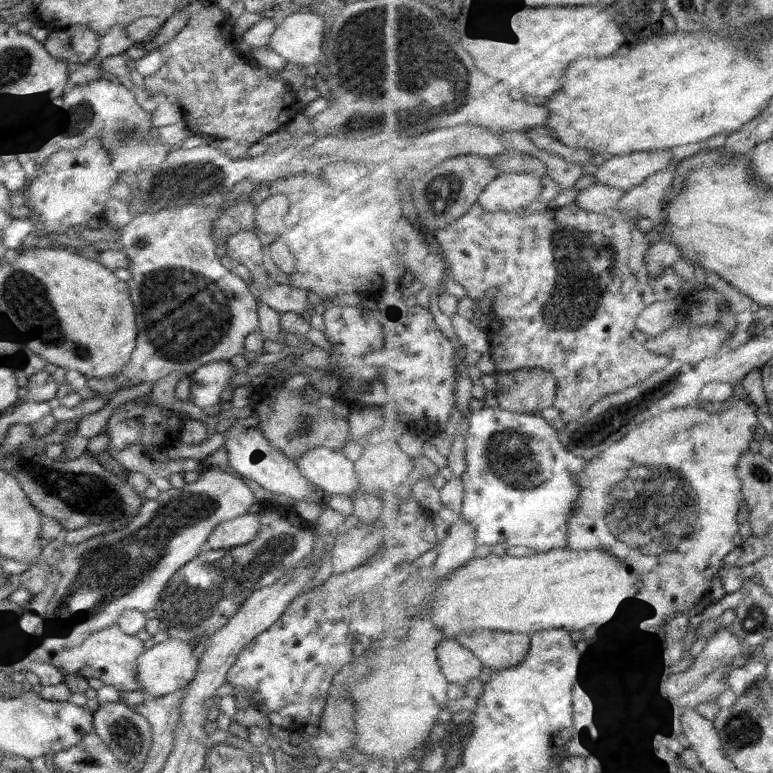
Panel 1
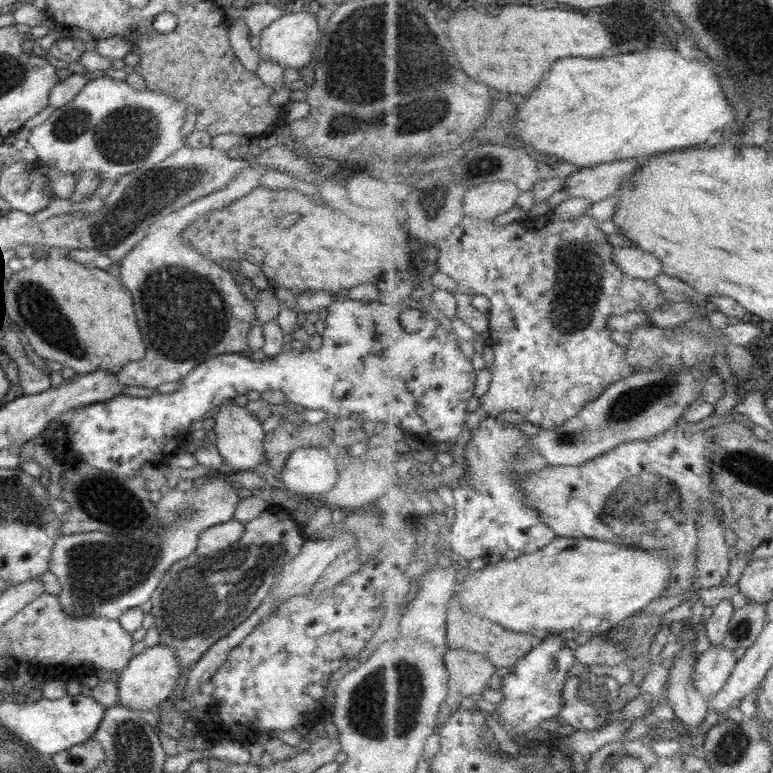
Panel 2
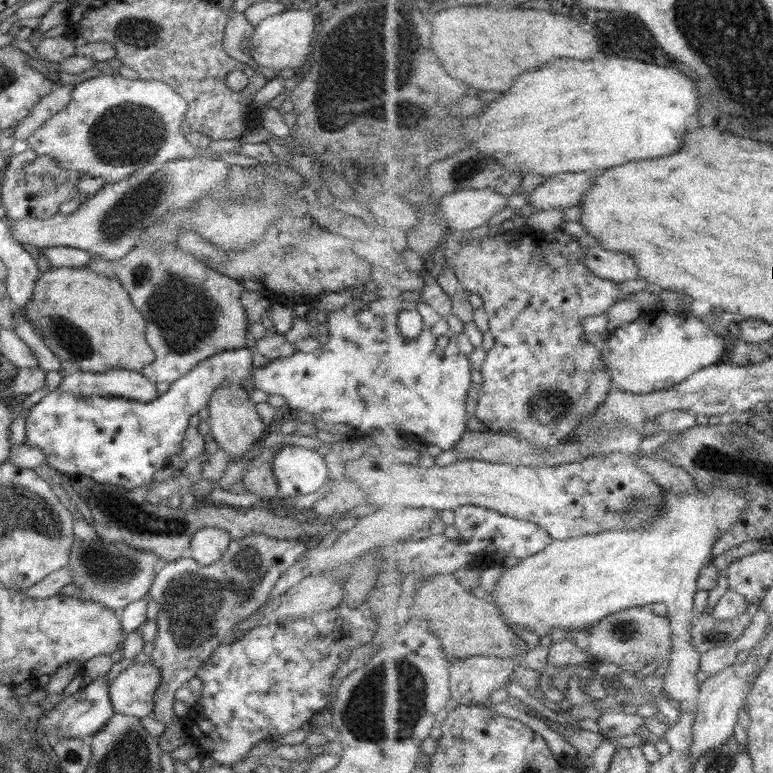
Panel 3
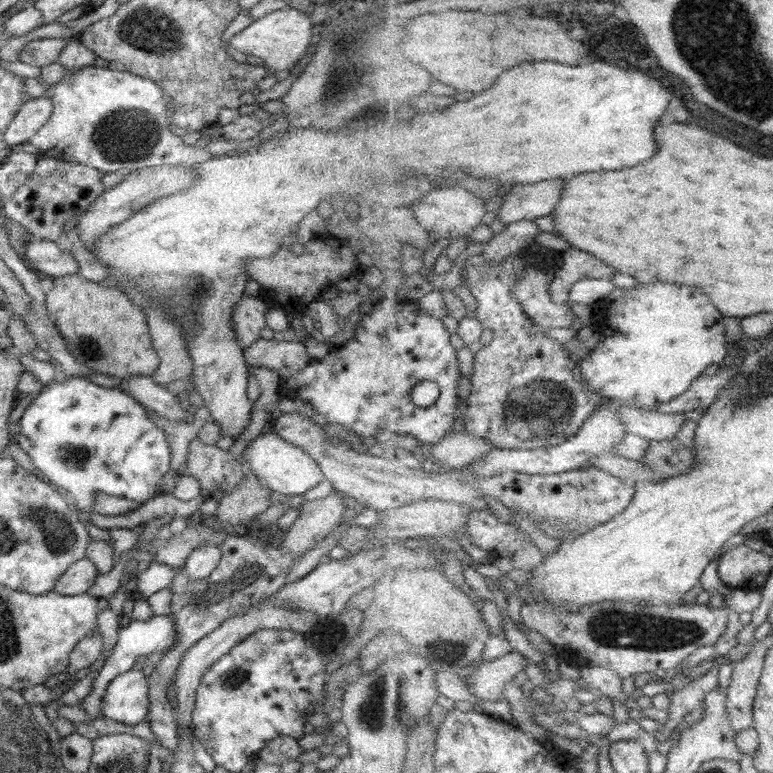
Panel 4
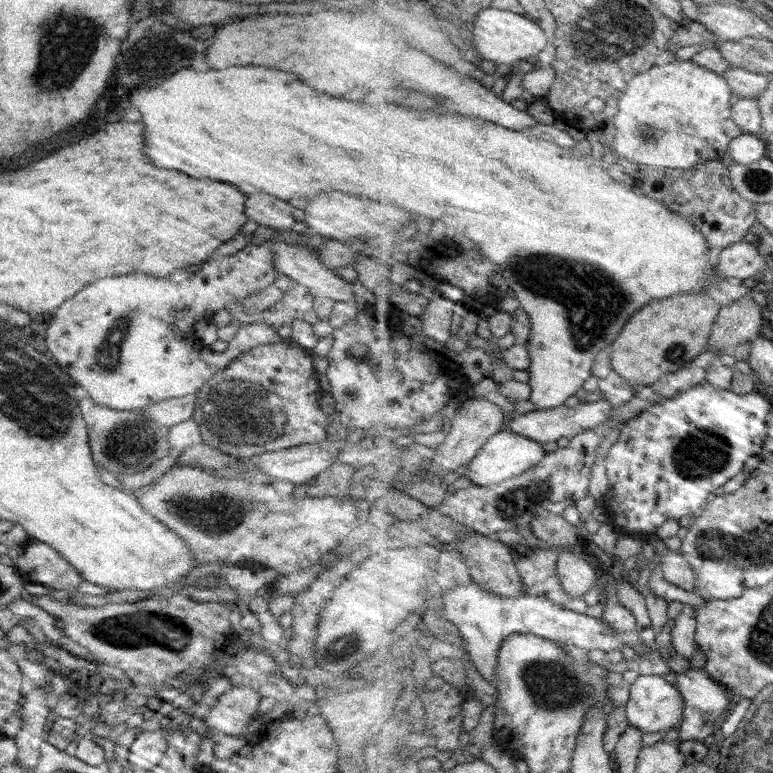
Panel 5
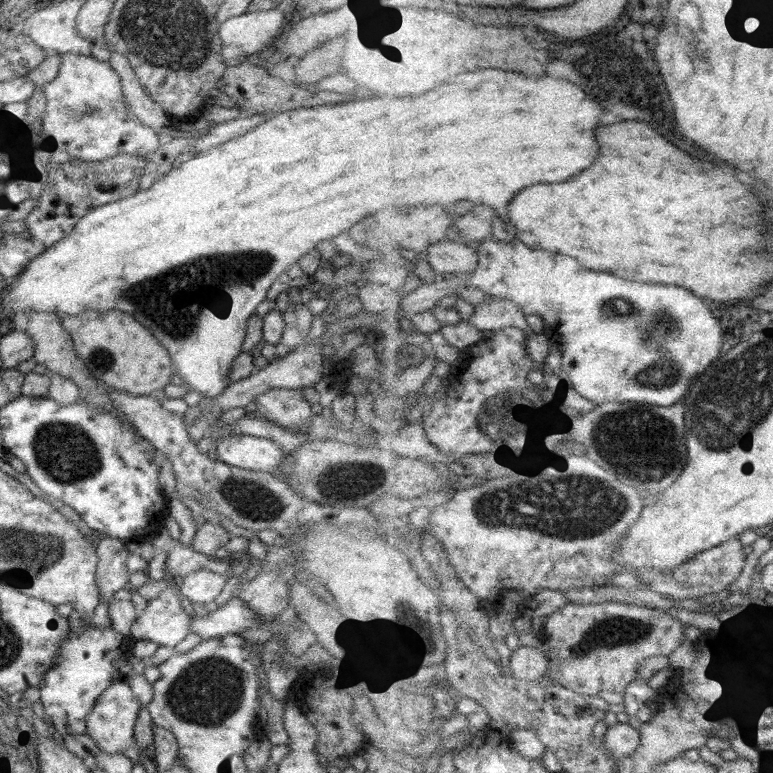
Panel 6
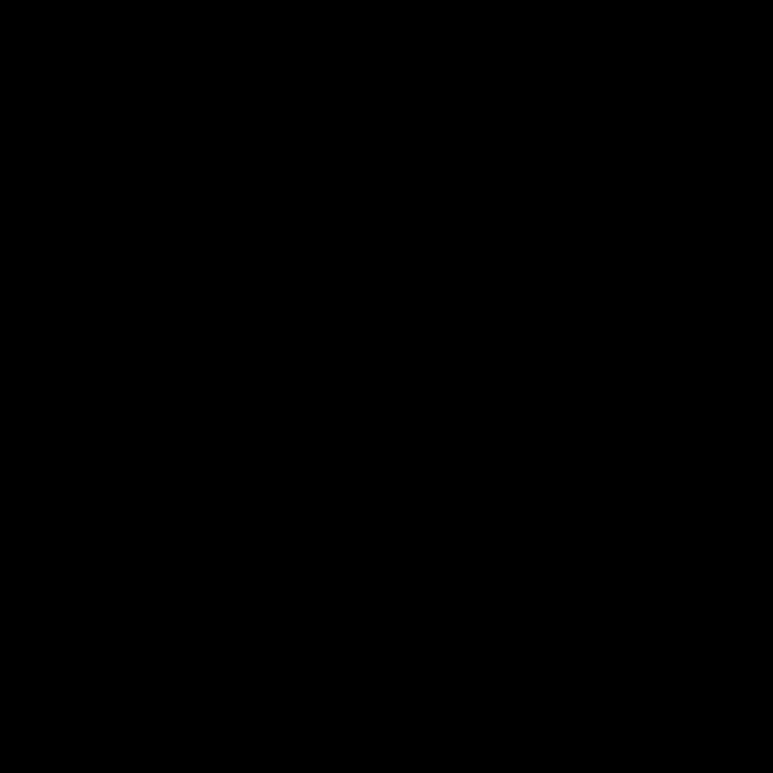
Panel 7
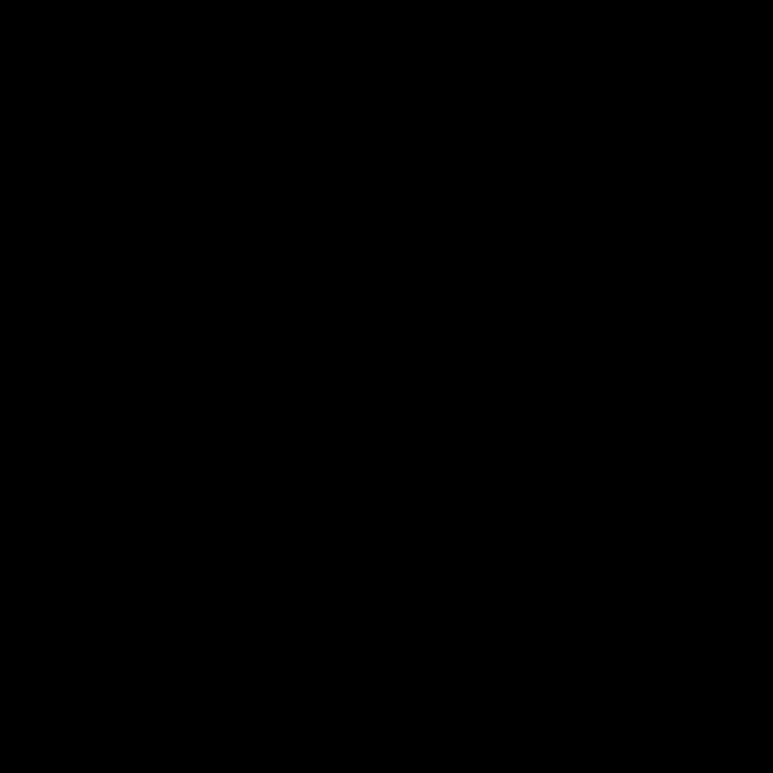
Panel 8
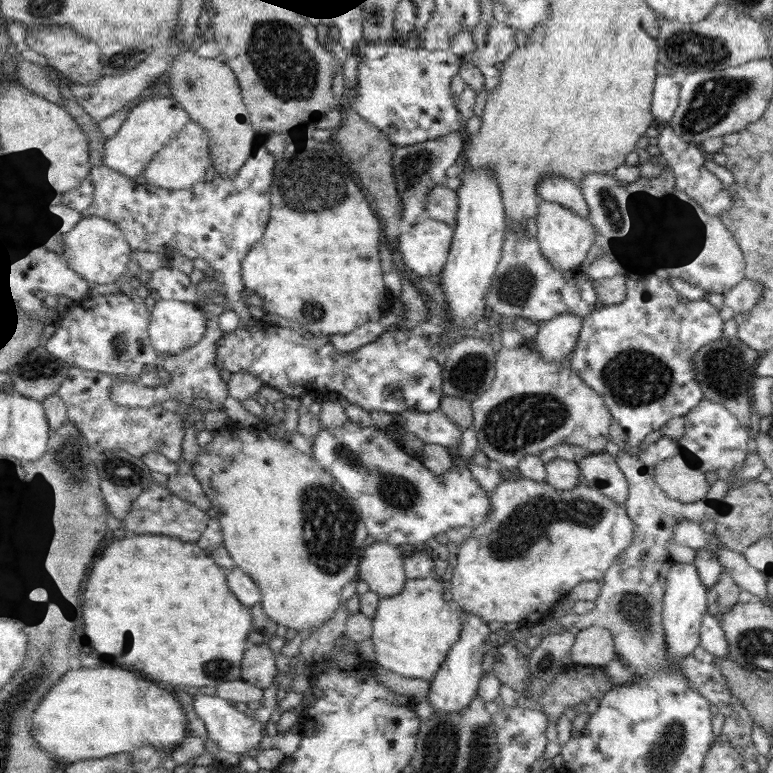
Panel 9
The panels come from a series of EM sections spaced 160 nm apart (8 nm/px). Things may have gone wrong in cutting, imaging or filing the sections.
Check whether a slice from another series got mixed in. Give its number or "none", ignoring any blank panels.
9

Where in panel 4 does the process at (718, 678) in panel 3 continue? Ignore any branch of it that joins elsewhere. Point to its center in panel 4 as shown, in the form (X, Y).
(714, 738)

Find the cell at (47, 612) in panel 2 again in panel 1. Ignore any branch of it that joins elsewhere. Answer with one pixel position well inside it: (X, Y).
(110, 656)

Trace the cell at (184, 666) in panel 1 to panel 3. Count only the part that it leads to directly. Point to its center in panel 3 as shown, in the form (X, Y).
(131, 694)

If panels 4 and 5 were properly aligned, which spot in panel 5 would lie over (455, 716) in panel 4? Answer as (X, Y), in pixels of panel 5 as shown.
(317, 716)

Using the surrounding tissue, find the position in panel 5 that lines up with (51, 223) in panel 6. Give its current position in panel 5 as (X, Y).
(721, 223)

